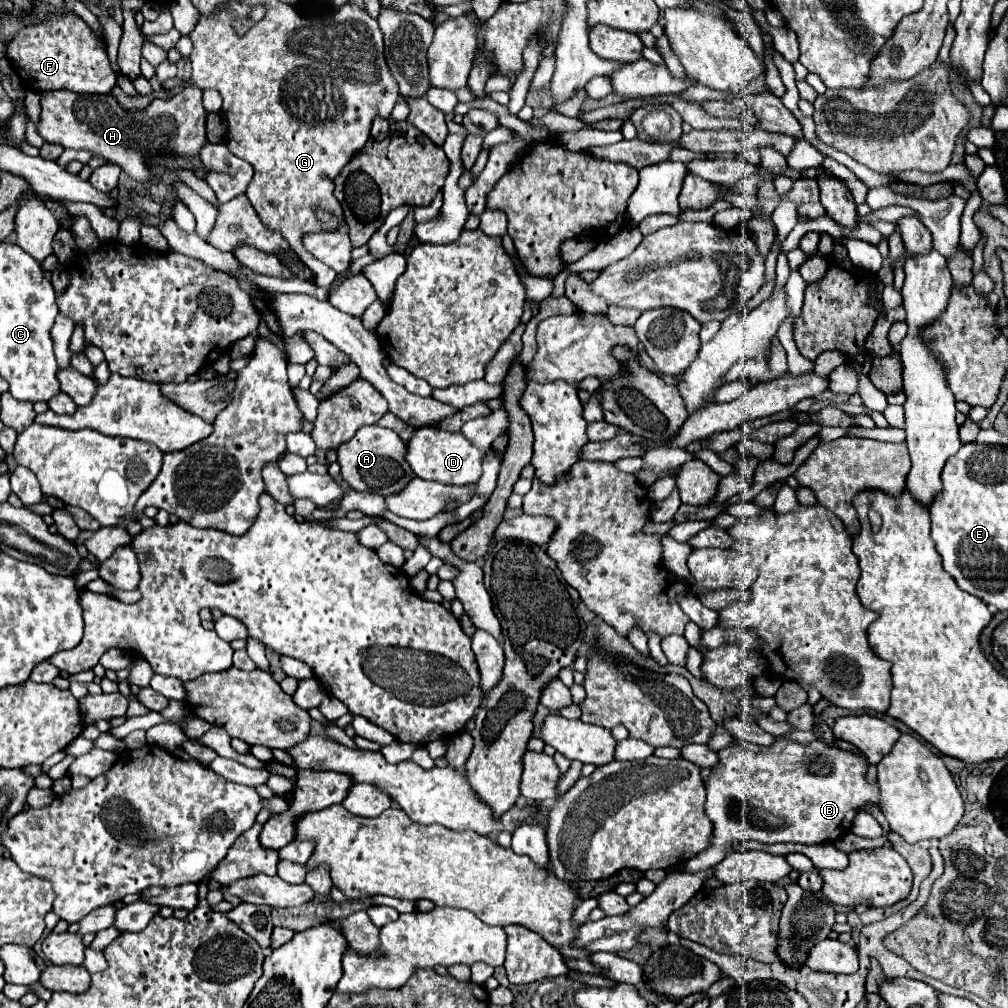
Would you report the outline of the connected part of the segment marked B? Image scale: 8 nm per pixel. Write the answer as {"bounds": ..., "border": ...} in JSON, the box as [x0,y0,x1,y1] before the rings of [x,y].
{"bounds":[688,740,880,872],"border":[[[778,740],[768,748],[752,746],[746,742],[736,742],[736,746],[726,748],[720,754],[720,762],[712,768],[706,780],[706,814],[714,824],[710,838],[710,848],[688,860],[688,872],[700,872],[722,862],[728,848],[740,842],[798,842],[798,844],[824,844],[834,842],[846,834],[852,826],[856,814],[866,812],[868,806],[880,808],[880,786],[866,780],[868,760],[856,756],[854,752],[840,750],[826,742],[798,744],[792,740]]]}

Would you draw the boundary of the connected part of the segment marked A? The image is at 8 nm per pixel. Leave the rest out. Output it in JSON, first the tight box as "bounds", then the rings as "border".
{"bounds":[338,426,412,496],"border":[[[360,426],[352,440],[344,442],[338,448],[338,462],[342,466],[344,482],[358,492],[372,492],[380,496],[400,492],[412,478],[412,470],[408,470],[408,462],[404,462],[404,442],[396,432],[380,426]]]}

